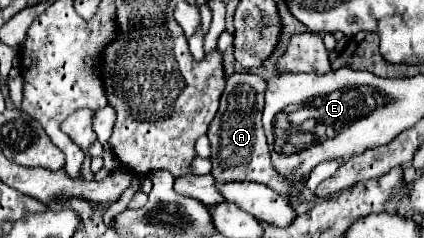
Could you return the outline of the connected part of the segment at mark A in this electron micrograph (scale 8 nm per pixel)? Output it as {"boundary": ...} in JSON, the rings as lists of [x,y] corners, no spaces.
{"boundary":[[[235,72],[227,80],[227,86],[219,100],[219,110],[207,132],[211,142],[211,158],[209,158],[213,166],[211,174],[219,184],[233,182],[233,180],[259,182],[285,196],[287,186],[291,186],[291,182],[275,176],[275,168],[271,166],[271,156],[263,134],[263,124],[261,124],[263,90],[265,90],[265,80],[257,74]]]}

